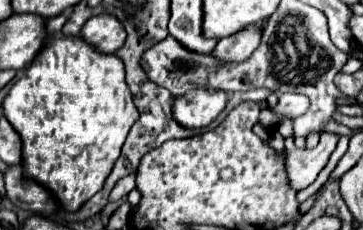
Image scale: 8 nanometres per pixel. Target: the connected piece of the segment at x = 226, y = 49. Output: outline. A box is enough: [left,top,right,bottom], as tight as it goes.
[212,28,262,64]

